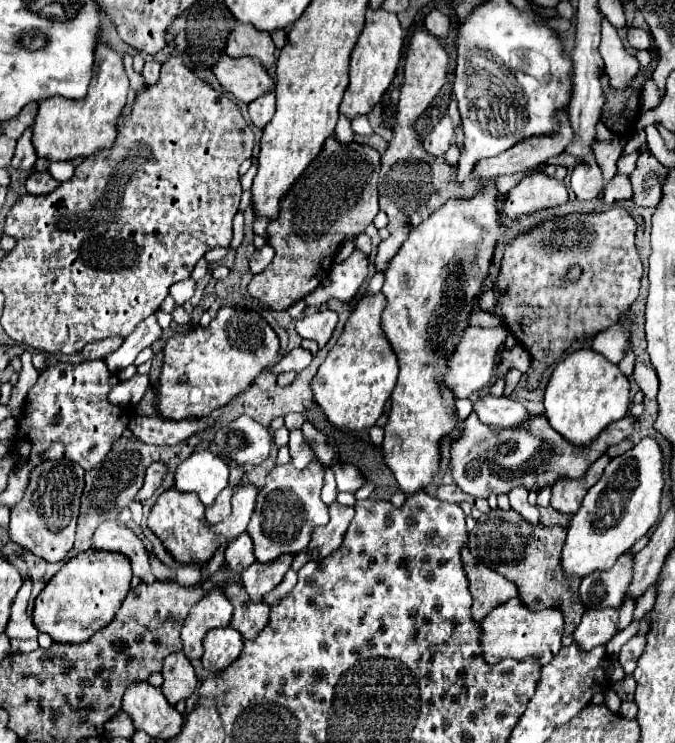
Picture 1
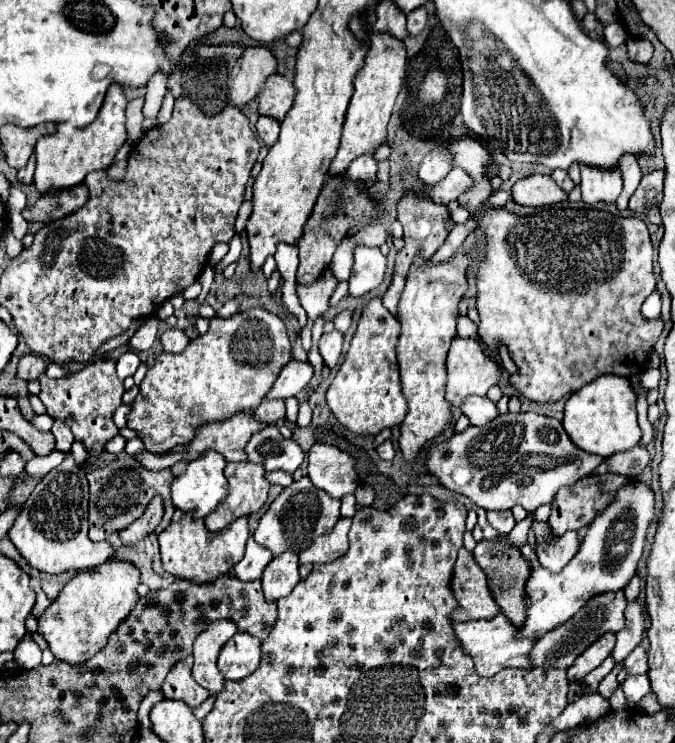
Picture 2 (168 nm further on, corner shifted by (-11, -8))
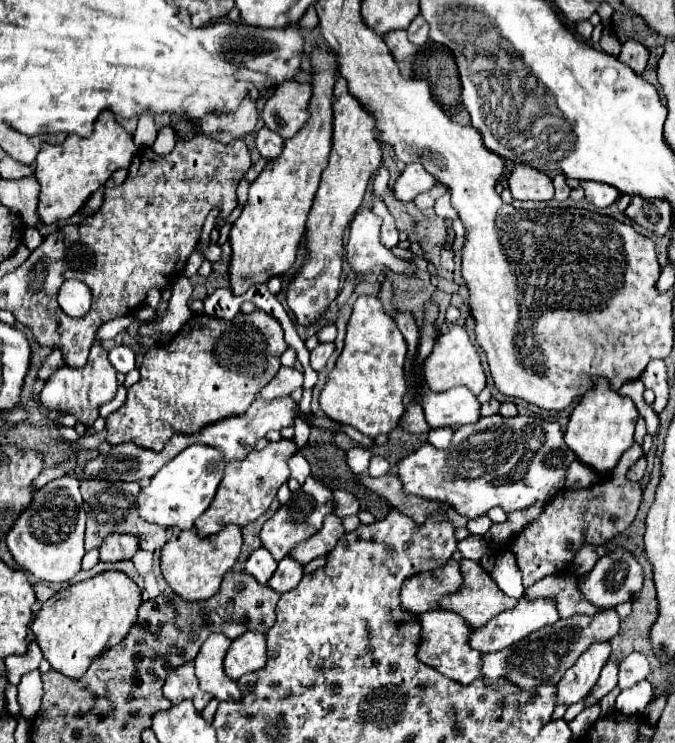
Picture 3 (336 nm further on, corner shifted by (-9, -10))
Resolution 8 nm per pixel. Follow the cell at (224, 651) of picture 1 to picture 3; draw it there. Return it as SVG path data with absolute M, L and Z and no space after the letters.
M246 631L246 635L232 641L224 657L224 671L228 677L240 679L246 673L260 671L266 661L266 637L256 631Z

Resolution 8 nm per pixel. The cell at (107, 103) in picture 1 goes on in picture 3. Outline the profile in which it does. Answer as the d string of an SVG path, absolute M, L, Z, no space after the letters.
M102 111L94 127L94 133L86 139L78 135L68 135L60 147L44 143L36 157L36 171L34 171L42 187L40 201L38 201L40 221L46 225L52 225L78 213L88 201L88 197L96 189L100 189L116 169L130 167L136 151L138 149L134 147L132 137L122 129L120 123L116 123L110 111Z

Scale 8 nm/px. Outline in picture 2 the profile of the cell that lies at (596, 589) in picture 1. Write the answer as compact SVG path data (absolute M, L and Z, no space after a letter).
M606 591L592 597L572 619L568 619L558 629L548 631L538 643L532 653L534 667L554 667L554 669L568 669L574 659L596 641L606 631L620 631L624 627L624 611L626 611L626 595L624 591Z

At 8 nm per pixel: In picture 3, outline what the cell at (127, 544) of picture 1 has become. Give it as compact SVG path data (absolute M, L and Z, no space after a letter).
M62 477L50 481L32 499L32 505L18 517L18 523L6 535L8 551L14 561L42 581L62 583L80 571L84 557L84 525L86 513L82 509L80 481L76 477Z

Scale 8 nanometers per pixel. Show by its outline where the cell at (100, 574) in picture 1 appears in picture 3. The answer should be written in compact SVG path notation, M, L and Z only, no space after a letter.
M104 571L50 597L36 613L30 629L50 667L70 679L82 677L90 663L118 645L138 619L140 587L122 571Z

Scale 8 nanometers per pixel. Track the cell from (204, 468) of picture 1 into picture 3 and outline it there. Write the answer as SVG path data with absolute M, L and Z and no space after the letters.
M198 443L186 447L170 463L166 463L166 467L162 467L138 493L136 509L140 519L160 527L192 529L194 521L210 507L214 493L224 477L224 467L226 459L218 447Z

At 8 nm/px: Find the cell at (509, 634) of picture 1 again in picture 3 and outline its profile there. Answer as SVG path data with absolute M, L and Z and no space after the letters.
M426 611L418 617L420 623L420 643L416 647L416 657L428 665L434 667L436 671L440 671L442 675L468 685L470 681L480 677L480 653L474 651L468 643L466 643L466 635L470 635L470 629L458 615L450 613L450 611Z

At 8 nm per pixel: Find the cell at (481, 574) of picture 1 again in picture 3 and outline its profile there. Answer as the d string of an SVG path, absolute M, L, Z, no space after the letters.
M450 559L444 567L422 571L422 573L408 577L402 583L400 605L404 611L412 615L420 615L422 611L440 609L438 599L456 593L460 583L462 583L460 565L454 559Z

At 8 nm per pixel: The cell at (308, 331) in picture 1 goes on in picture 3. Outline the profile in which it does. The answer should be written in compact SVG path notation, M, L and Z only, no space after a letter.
M320 343L314 351L310 351L310 367L314 371L322 371L332 351L334 351L334 343Z

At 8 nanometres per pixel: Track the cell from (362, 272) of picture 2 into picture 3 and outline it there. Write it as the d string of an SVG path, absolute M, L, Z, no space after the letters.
M364 205L352 225L350 225L350 239L346 243L346 259L350 267L364 275L378 265L386 265L388 269L396 271L406 277L416 277L416 269L402 259L398 259L390 249L380 243L380 225L382 219L374 215L372 205Z

